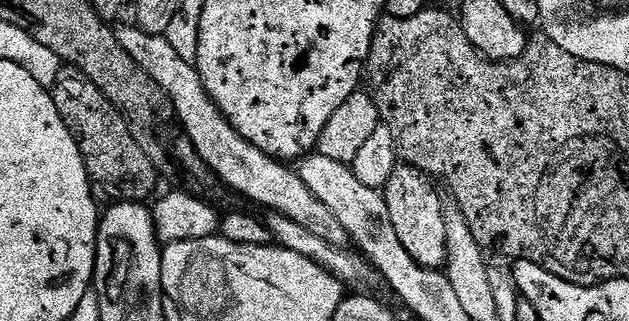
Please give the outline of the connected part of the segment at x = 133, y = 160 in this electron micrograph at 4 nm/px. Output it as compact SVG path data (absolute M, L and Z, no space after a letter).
M66 66L54 83L52 95L56 110L60 110L68 130L78 143L95 197L102 202L149 201L149 196L158 188L160 169L152 162L152 158L148 158L148 154L144 154L125 116L104 95L100 86L86 79L80 69Z

